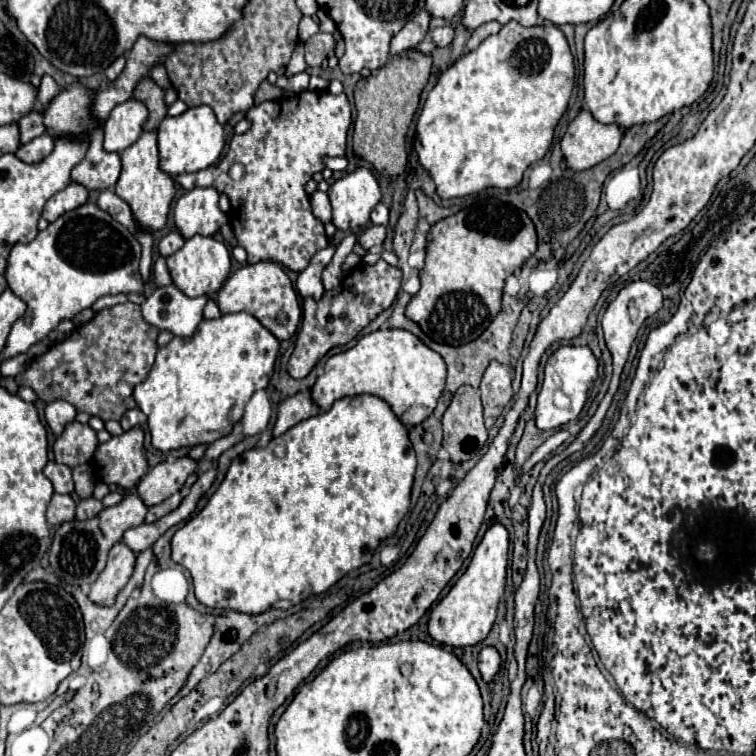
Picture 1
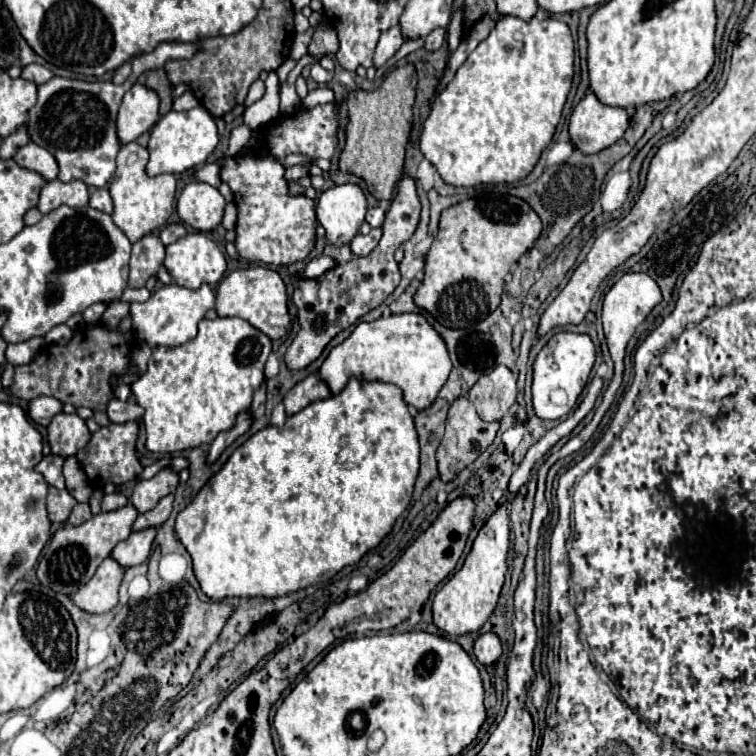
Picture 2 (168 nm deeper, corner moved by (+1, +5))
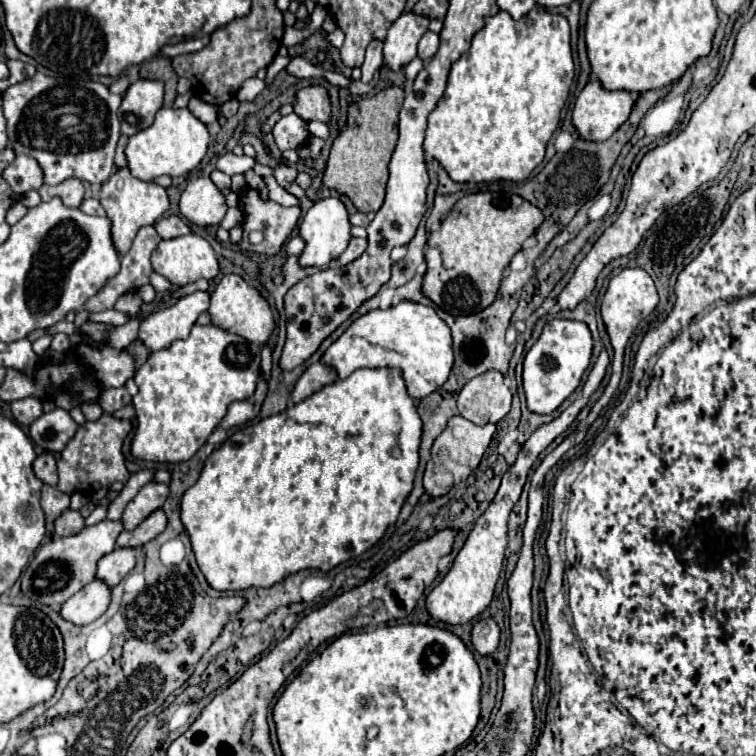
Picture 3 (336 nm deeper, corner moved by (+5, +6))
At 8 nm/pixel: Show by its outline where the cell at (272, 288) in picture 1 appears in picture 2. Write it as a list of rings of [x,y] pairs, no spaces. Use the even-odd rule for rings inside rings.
[[[264,267],[238,269],[226,275],[216,291],[216,313],[220,317],[240,317],[252,327],[268,335],[272,341],[286,335],[290,327],[290,315],[286,305],[286,287],[276,271]]]

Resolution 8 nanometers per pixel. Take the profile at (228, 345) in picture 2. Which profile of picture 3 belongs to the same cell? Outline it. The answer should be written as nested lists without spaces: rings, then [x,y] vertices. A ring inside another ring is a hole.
[[[194,324],[186,340],[174,342],[168,350],[158,350],[148,356],[134,376],[138,394],[132,398],[136,408],[136,434],[132,440],[132,456],[152,462],[184,462],[190,460],[208,436],[216,430],[226,414],[228,404],[250,398],[260,378],[260,346],[246,338],[232,334],[214,324]]]

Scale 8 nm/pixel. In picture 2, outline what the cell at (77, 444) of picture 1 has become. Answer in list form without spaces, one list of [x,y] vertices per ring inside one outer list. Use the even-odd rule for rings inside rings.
[[[58,413],[52,417],[48,425],[48,443],[52,447],[52,453],[60,457],[76,455],[80,449],[86,447],[90,437],[92,435],[84,419],[80,419],[76,413],[74,415]]]

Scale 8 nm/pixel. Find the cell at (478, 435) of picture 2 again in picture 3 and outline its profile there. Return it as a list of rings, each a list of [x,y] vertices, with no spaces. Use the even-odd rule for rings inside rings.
[[[452,416],[444,428],[444,432],[436,438],[432,446],[432,456],[426,464],[424,472],[424,488],[430,496],[444,496],[454,484],[460,484],[466,480],[466,474],[470,474],[470,468],[476,468],[480,464],[480,458],[484,456],[492,436],[496,432],[496,424],[486,424],[486,426],[476,426],[464,416]]]

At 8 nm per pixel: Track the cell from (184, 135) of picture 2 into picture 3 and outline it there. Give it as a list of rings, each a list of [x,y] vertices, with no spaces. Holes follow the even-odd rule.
[[[160,108],[150,128],[134,134],[126,146],[128,168],[138,180],[154,180],[158,176],[182,176],[192,172],[204,158],[210,144],[206,124],[202,124],[188,108]]]

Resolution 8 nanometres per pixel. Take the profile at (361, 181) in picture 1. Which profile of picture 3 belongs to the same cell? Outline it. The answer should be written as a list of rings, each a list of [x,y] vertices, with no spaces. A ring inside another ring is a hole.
[[[330,196],[330,198],[316,202],[304,214],[302,224],[300,224],[300,236],[306,240],[306,248],[300,256],[300,264],[302,266],[326,266],[330,260],[338,258],[346,250],[346,246],[352,238],[350,228],[352,228],[350,226],[350,214],[348,214],[346,204],[340,198]]]

